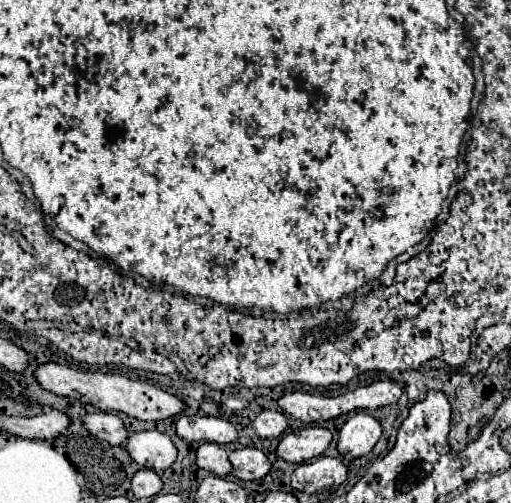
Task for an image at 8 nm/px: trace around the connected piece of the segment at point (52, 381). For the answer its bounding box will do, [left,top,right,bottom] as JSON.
[35,363,185,421]

